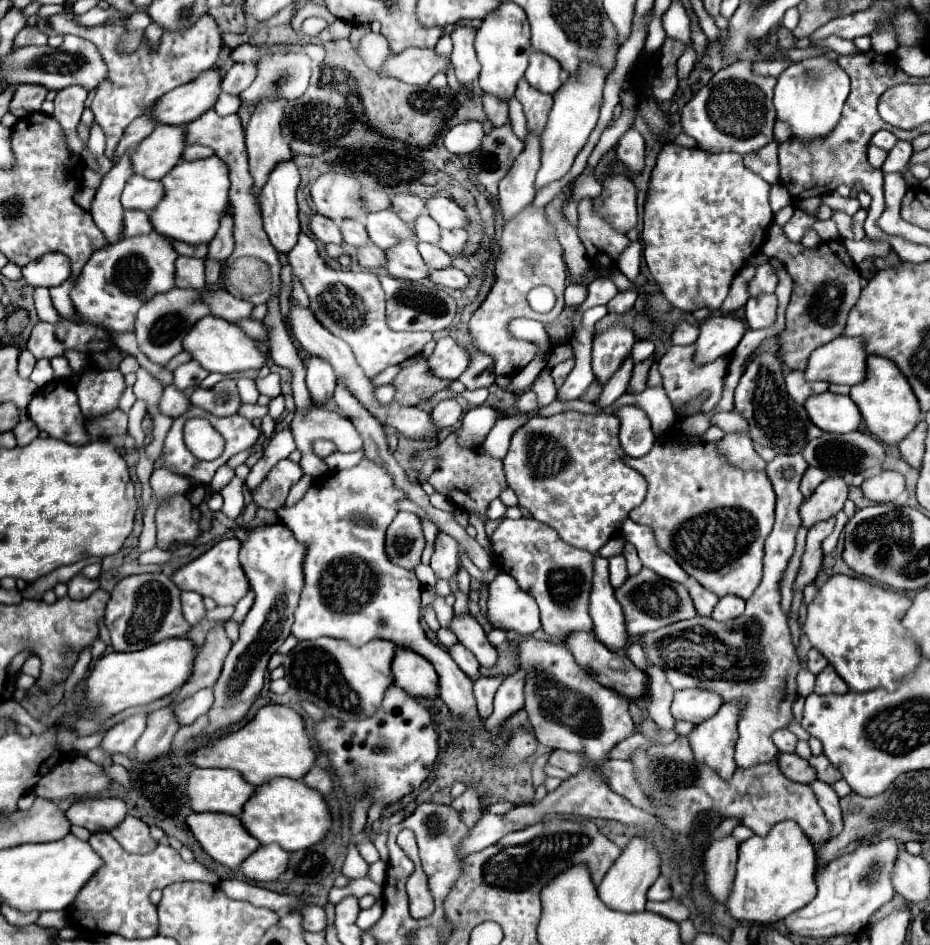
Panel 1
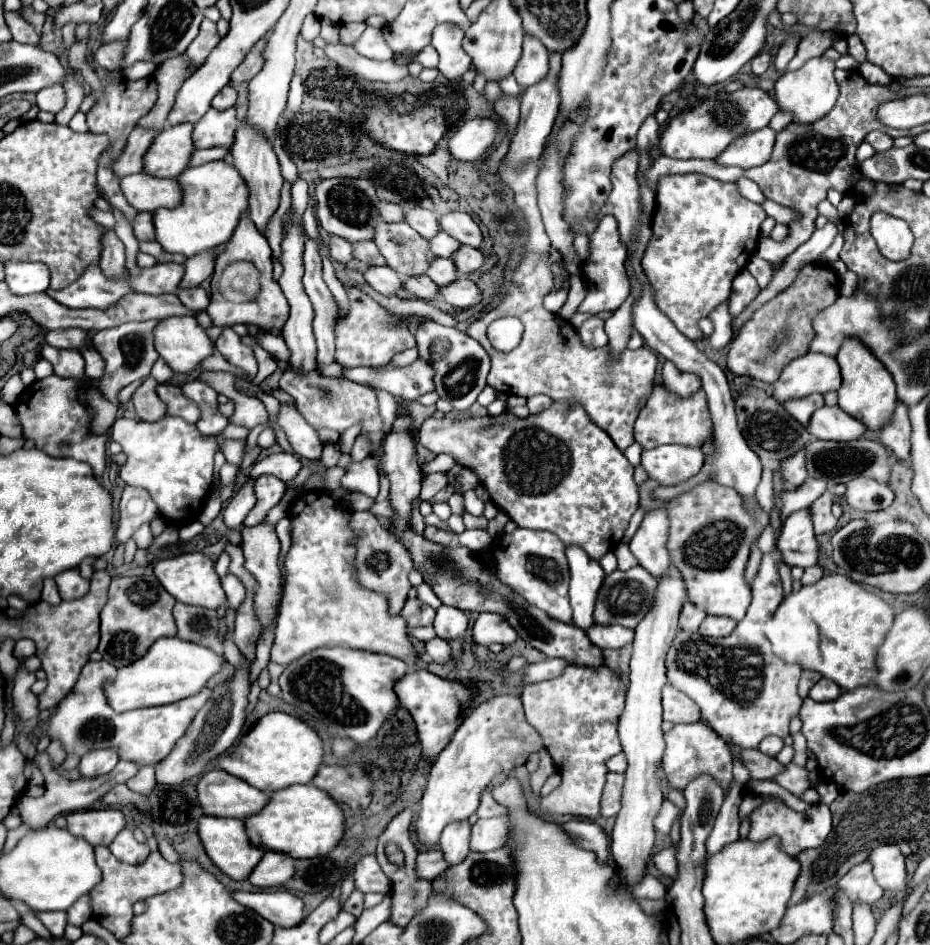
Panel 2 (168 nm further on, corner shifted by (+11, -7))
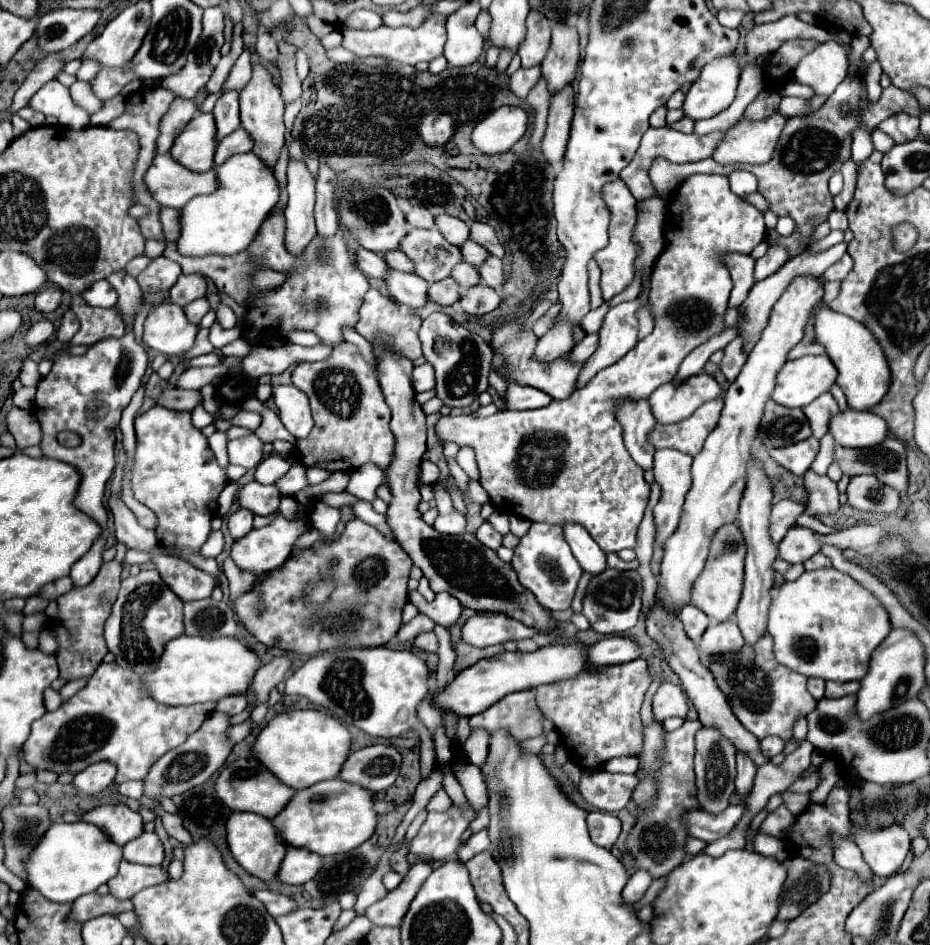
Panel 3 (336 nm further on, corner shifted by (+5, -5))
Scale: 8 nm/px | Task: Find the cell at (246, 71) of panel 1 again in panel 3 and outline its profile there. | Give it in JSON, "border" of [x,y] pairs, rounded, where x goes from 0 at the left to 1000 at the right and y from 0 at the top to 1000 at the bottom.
{"border":[[[281,32],[281,34],[278,34],[276,47],[274,47],[274,55],[276,55],[278,61],[285,63],[285,66],[296,66],[296,63],[300,61],[298,44],[296,44],[296,40],[294,40],[287,32]]]}

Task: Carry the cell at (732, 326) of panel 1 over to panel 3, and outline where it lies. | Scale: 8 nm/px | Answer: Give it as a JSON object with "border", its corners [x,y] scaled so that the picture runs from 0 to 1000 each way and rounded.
{"border":[[[752,394],[730,406],[726,406],[726,402],[711,406],[698,419],[698,425],[706,447],[724,449],[743,440],[756,425],[773,421],[775,415],[777,413],[767,398]]]}

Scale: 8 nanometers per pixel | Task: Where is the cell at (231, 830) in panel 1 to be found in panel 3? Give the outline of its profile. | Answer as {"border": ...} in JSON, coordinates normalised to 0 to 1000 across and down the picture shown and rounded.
{"border":[[[251,859],[244,866],[244,893],[251,904],[251,908],[257,912],[259,919],[263,919],[270,927],[276,927],[283,933],[296,931],[298,919],[306,906],[306,891],[298,885],[296,876],[291,874],[291,868],[270,861],[270,859]]]}

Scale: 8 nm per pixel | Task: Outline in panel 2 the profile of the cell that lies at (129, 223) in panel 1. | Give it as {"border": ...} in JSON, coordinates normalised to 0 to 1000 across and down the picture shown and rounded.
{"border":[[[149,224],[143,233],[143,243],[147,254],[167,254],[167,239],[162,224]]]}

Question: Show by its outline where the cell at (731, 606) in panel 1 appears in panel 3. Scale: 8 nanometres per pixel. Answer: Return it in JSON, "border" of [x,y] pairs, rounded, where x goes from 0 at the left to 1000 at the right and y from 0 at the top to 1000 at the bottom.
{"border":[[[782,656],[775,660],[765,660],[754,679],[752,686],[758,692],[773,692],[773,690],[786,690],[786,688],[795,688],[799,684],[799,673],[795,669],[795,662],[790,660],[790,656]]]}

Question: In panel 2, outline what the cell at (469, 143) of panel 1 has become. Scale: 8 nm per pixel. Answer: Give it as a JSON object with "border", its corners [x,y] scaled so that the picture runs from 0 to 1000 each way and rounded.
{"border":[[[511,125],[500,129],[483,148],[483,161],[491,169],[513,171],[532,152],[537,129],[528,125]]]}

